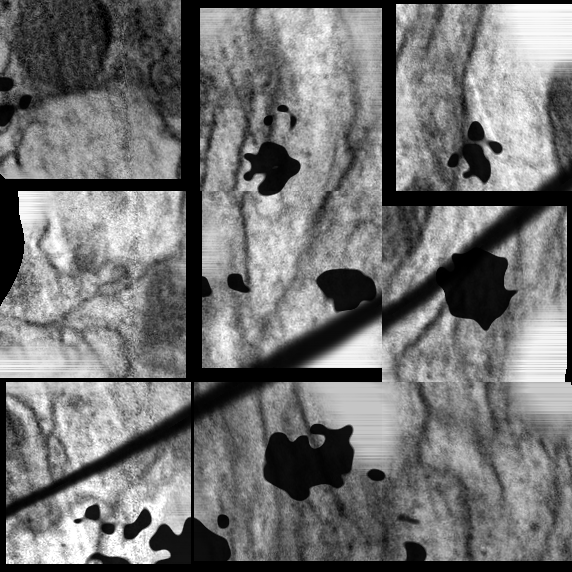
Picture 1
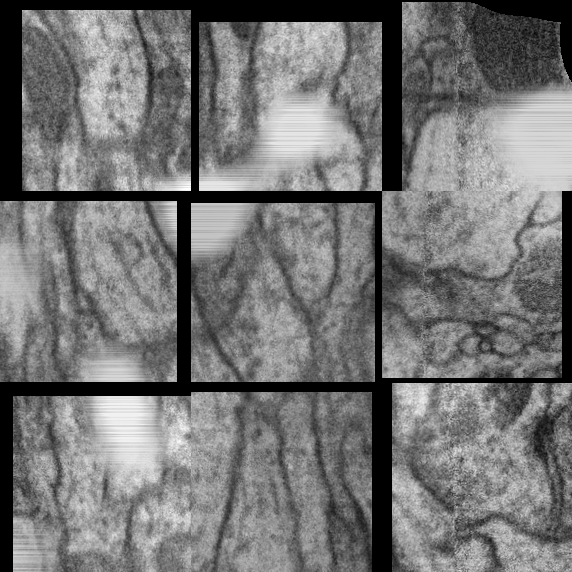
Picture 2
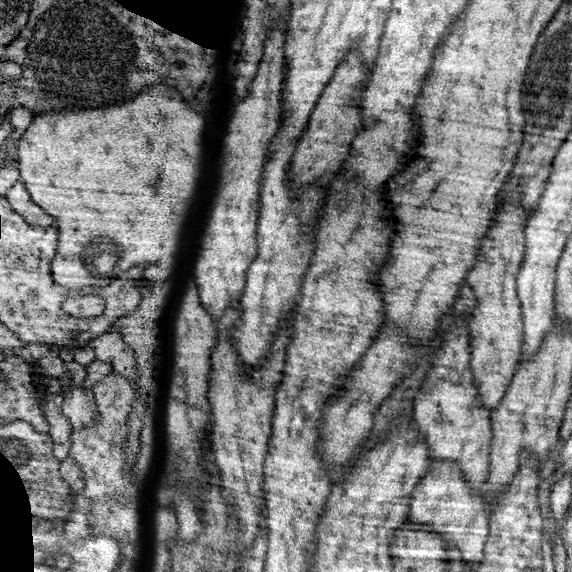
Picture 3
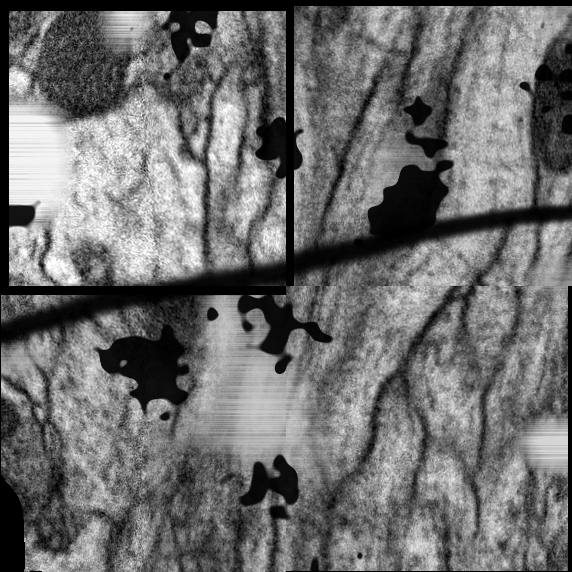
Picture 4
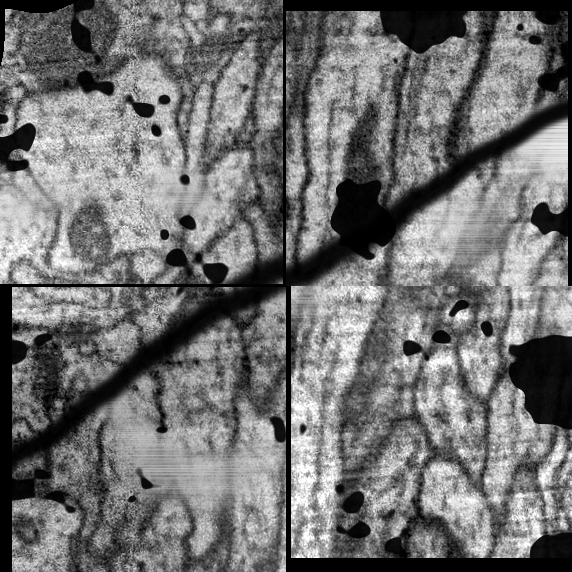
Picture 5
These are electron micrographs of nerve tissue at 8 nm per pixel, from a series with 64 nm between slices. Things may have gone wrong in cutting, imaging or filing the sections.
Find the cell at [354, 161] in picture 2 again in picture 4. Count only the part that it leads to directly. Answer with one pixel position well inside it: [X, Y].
[254, 193]

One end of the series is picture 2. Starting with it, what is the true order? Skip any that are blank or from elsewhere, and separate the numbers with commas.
2, 1, 4, 3, 5

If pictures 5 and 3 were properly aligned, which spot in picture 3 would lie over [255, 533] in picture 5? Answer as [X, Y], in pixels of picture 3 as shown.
[244, 534]

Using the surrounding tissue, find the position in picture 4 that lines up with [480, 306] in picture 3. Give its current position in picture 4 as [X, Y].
[475, 293]

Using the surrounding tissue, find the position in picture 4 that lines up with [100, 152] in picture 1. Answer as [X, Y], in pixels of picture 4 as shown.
[115, 178]

